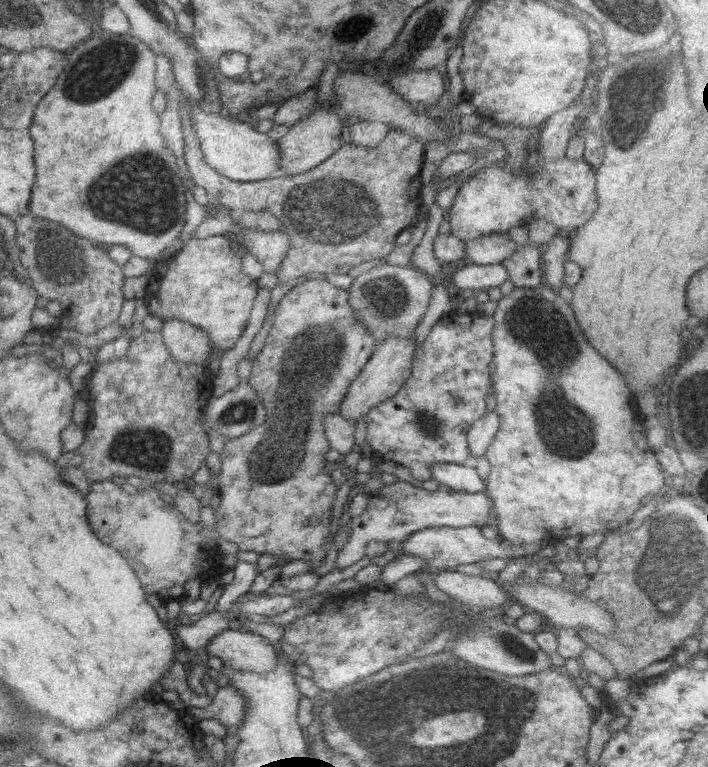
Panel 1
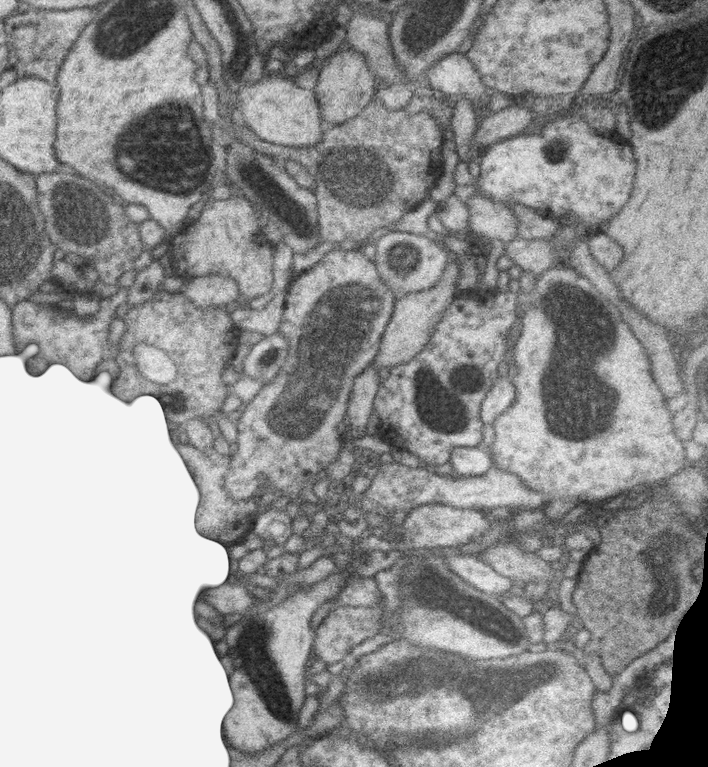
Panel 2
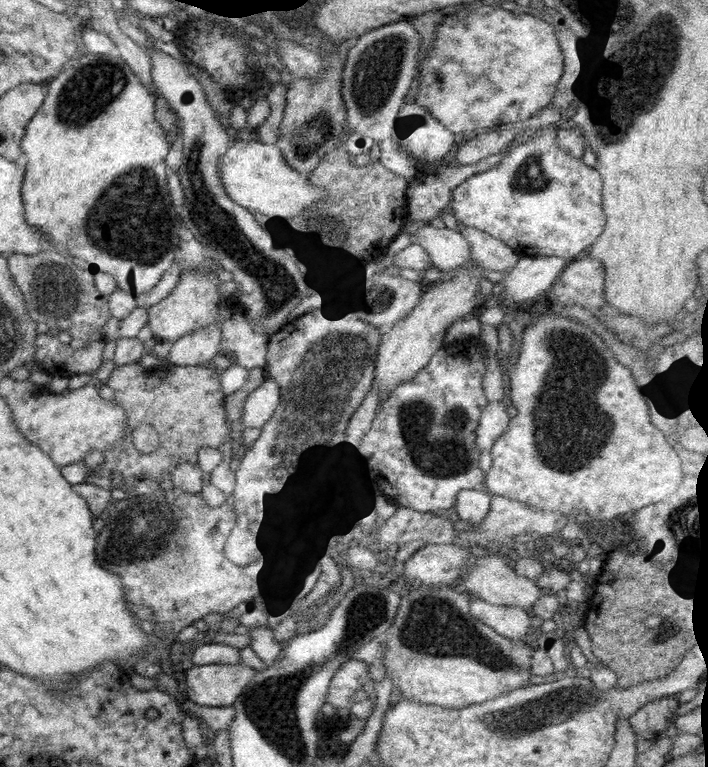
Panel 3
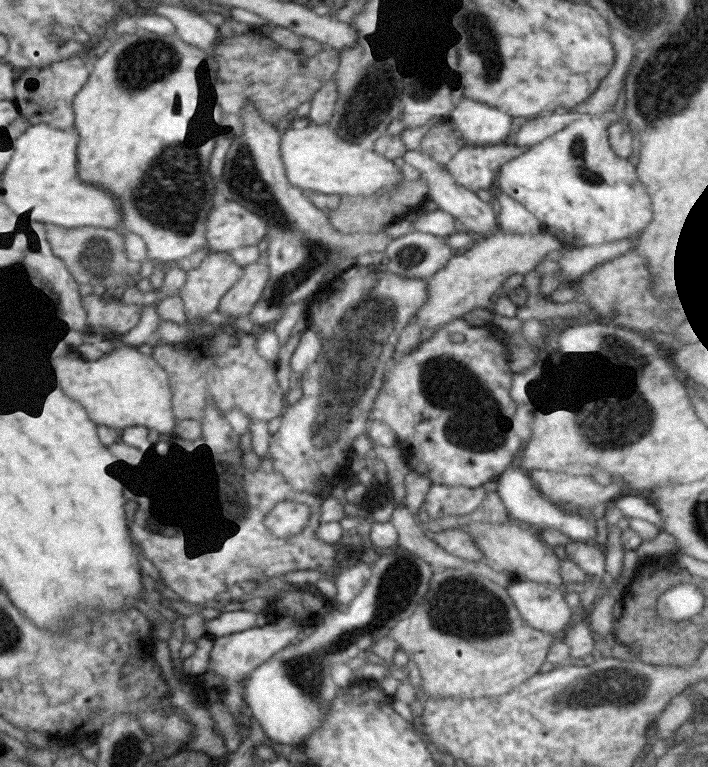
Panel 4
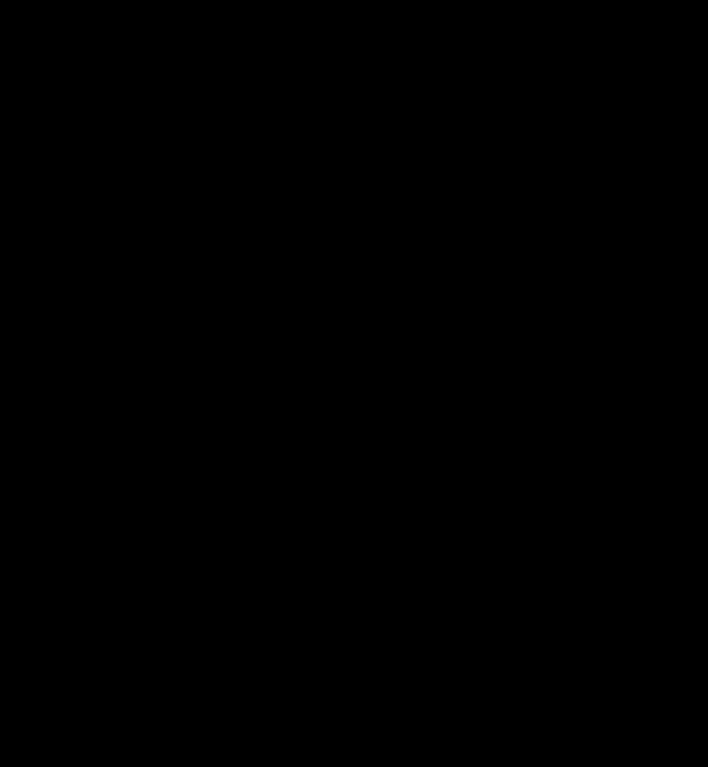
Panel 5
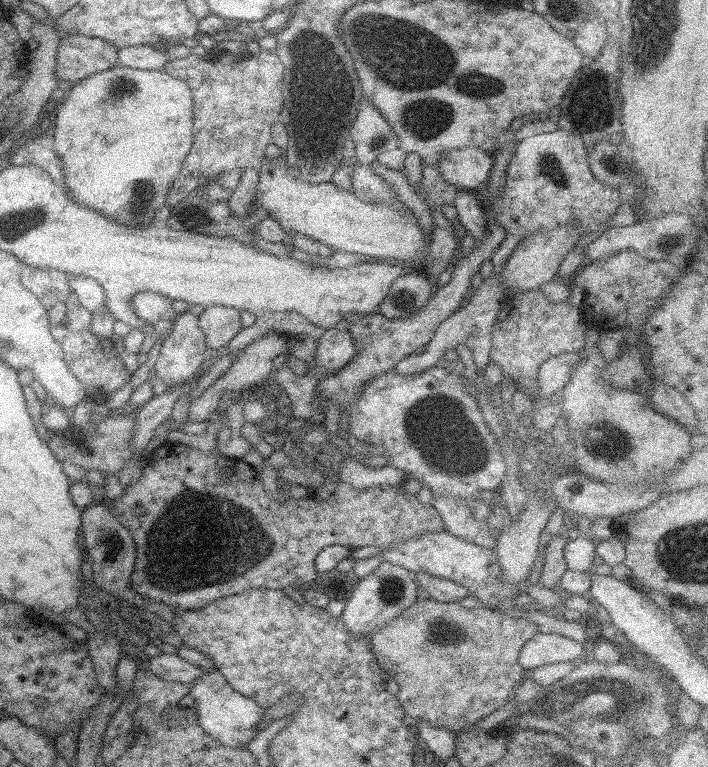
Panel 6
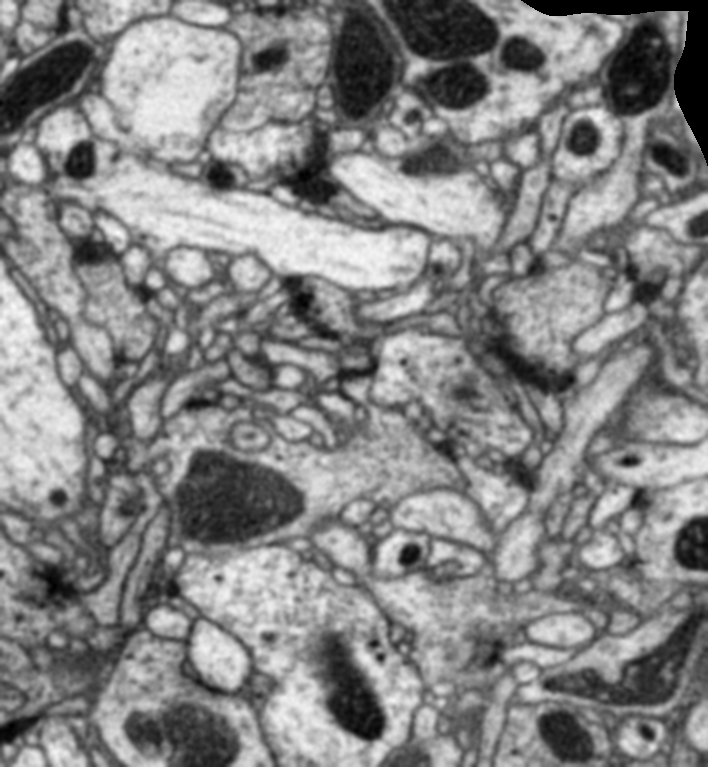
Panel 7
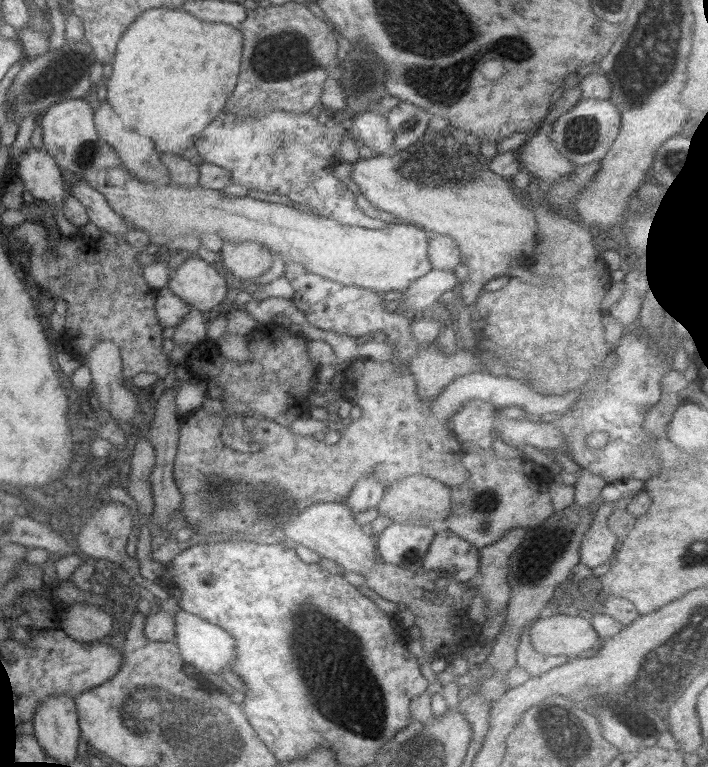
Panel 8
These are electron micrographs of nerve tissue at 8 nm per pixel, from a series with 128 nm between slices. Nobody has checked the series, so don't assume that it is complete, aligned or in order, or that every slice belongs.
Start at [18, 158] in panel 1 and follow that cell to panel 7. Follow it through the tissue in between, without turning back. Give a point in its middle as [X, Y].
[162, 211]

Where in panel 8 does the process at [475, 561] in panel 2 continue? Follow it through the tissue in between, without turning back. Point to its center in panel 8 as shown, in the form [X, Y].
[566, 636]

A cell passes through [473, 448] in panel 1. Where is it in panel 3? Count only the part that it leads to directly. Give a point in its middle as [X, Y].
[493, 421]

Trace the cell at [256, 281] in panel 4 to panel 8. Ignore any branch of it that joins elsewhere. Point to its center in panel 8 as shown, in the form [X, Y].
[245, 261]

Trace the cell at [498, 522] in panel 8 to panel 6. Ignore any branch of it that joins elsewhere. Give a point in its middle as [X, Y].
[457, 519]

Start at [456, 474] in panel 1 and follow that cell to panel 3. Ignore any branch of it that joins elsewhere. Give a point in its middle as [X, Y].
[471, 506]

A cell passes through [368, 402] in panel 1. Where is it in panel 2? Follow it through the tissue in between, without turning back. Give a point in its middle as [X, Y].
[415, 317]

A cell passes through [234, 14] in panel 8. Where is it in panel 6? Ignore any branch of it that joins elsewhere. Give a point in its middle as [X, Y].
[142, 57]

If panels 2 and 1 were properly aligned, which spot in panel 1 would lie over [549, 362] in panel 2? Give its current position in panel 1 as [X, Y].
[534, 384]

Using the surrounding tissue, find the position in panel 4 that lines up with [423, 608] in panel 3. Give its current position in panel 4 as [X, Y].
[453, 589]

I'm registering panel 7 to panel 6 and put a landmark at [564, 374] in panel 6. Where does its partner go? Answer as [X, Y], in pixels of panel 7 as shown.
[592, 352]

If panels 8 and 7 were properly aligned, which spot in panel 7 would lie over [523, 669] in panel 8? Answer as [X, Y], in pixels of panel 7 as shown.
[523, 669]

